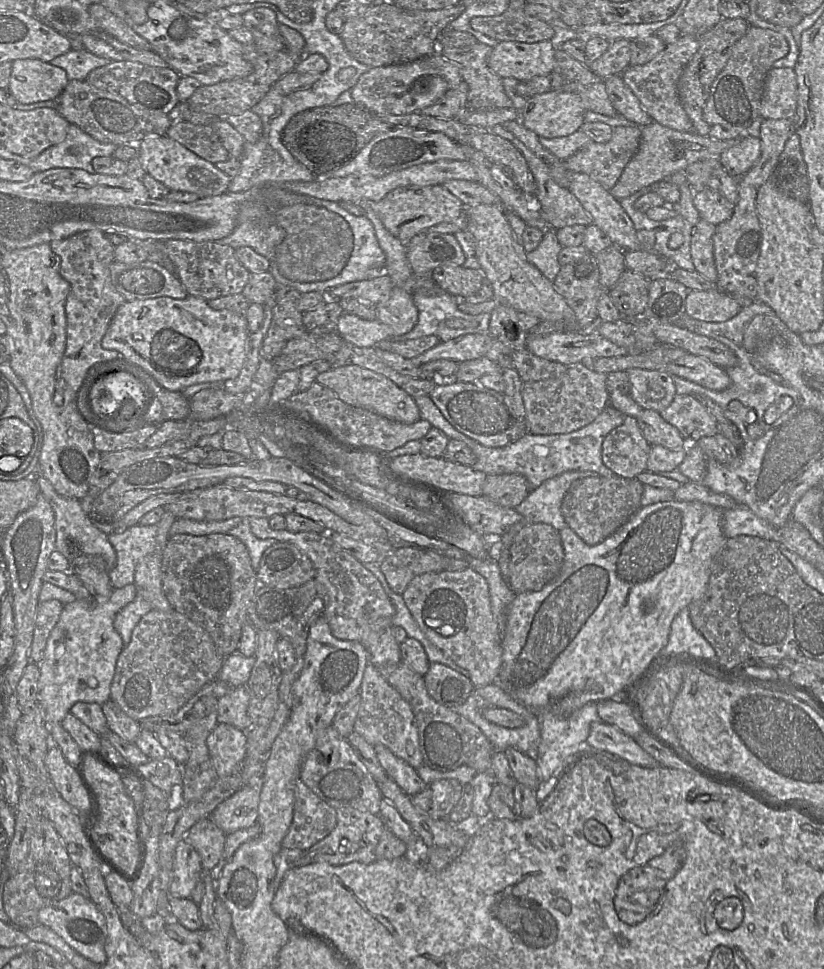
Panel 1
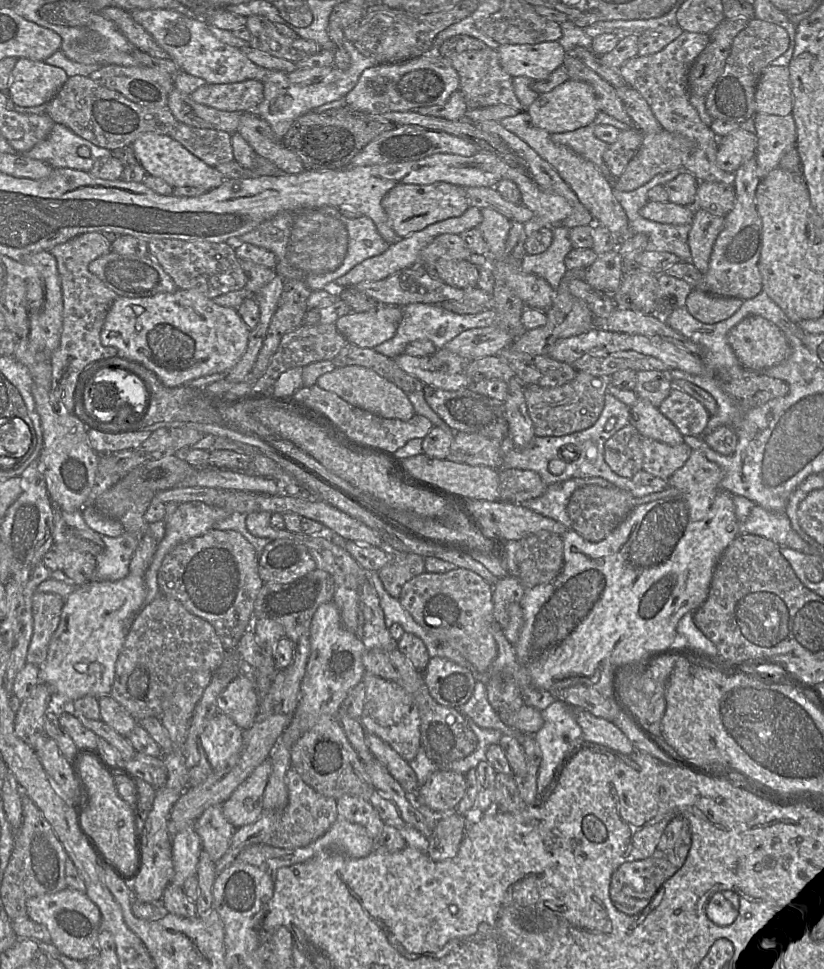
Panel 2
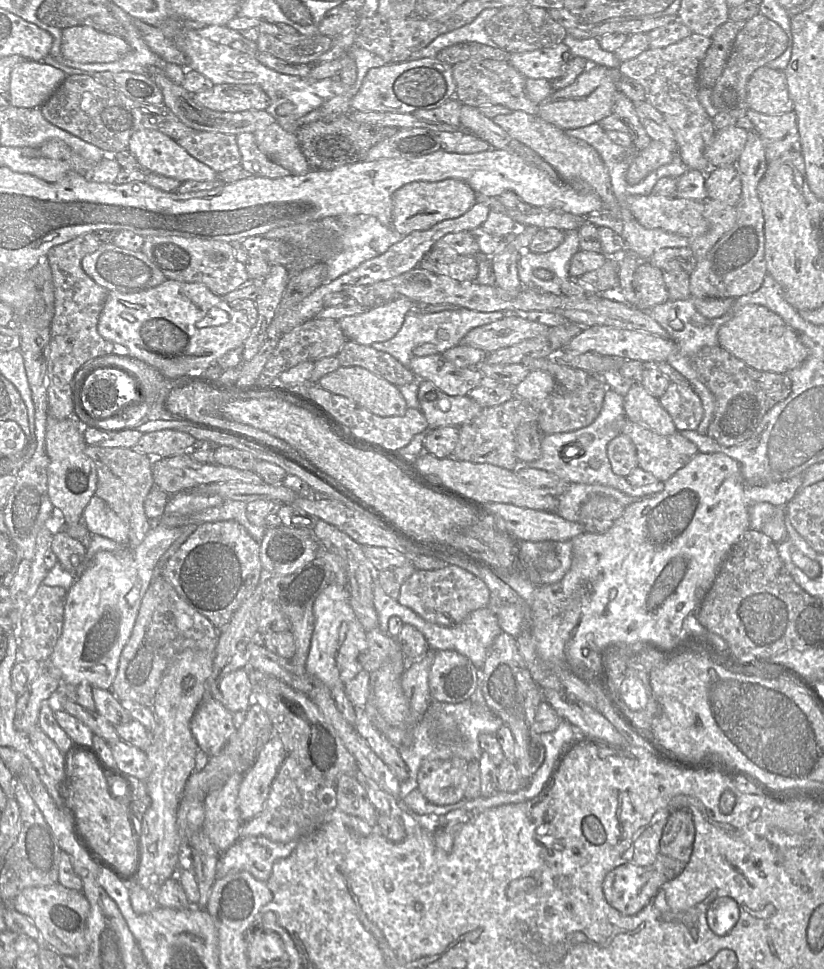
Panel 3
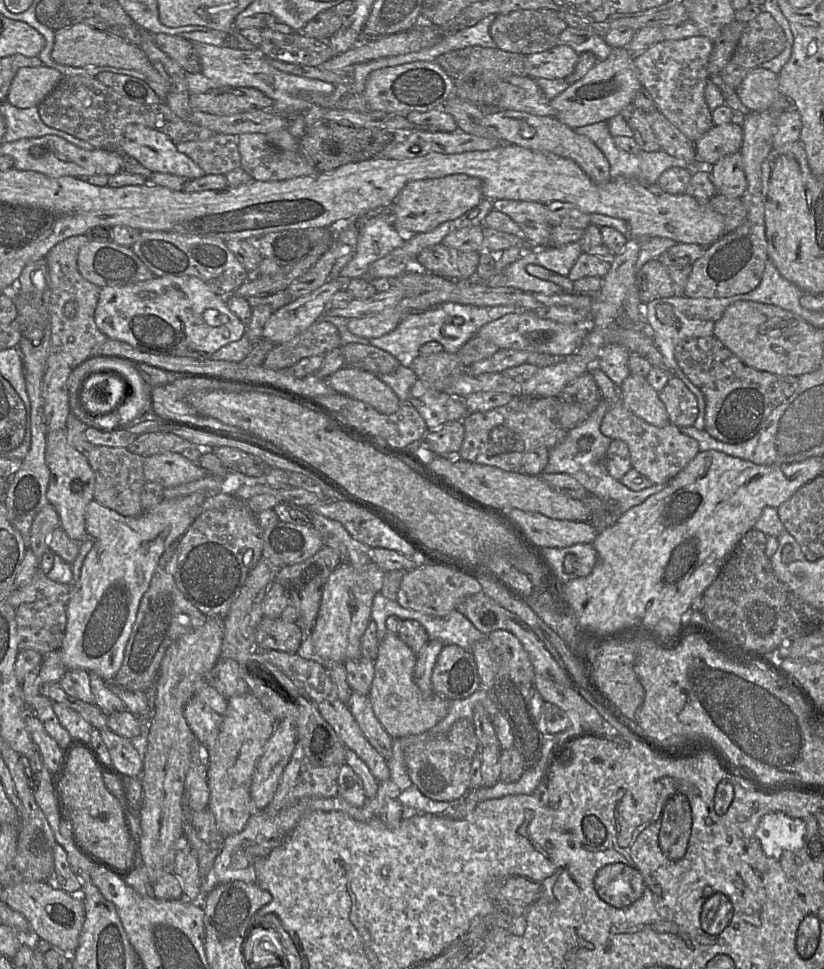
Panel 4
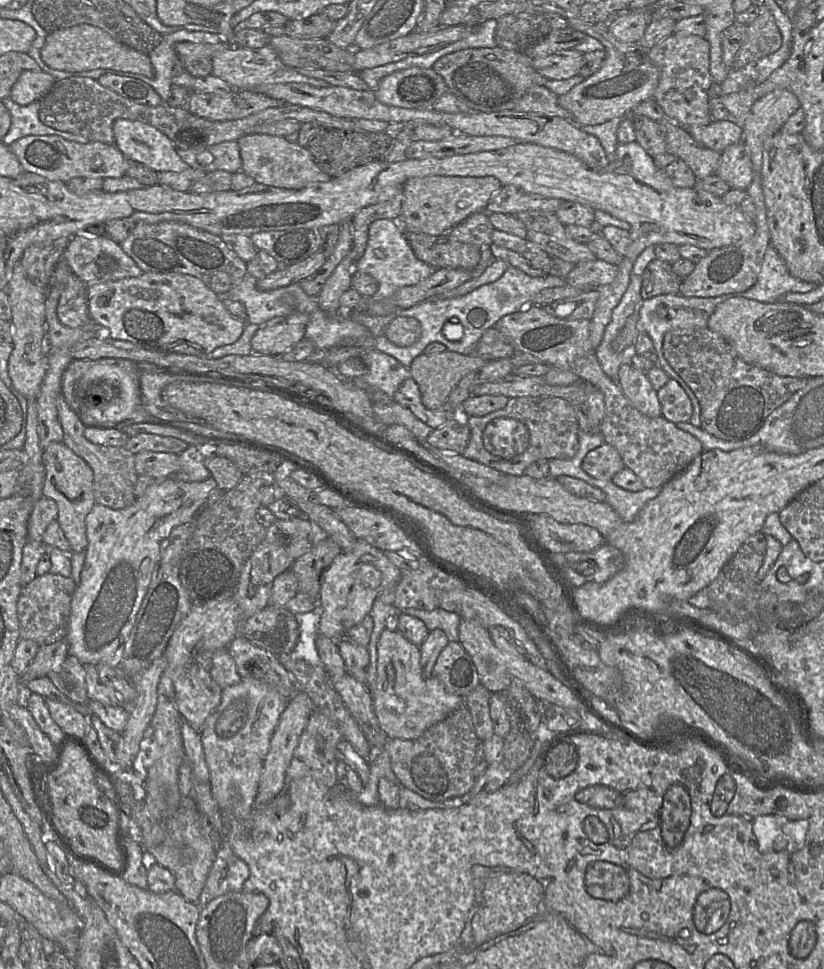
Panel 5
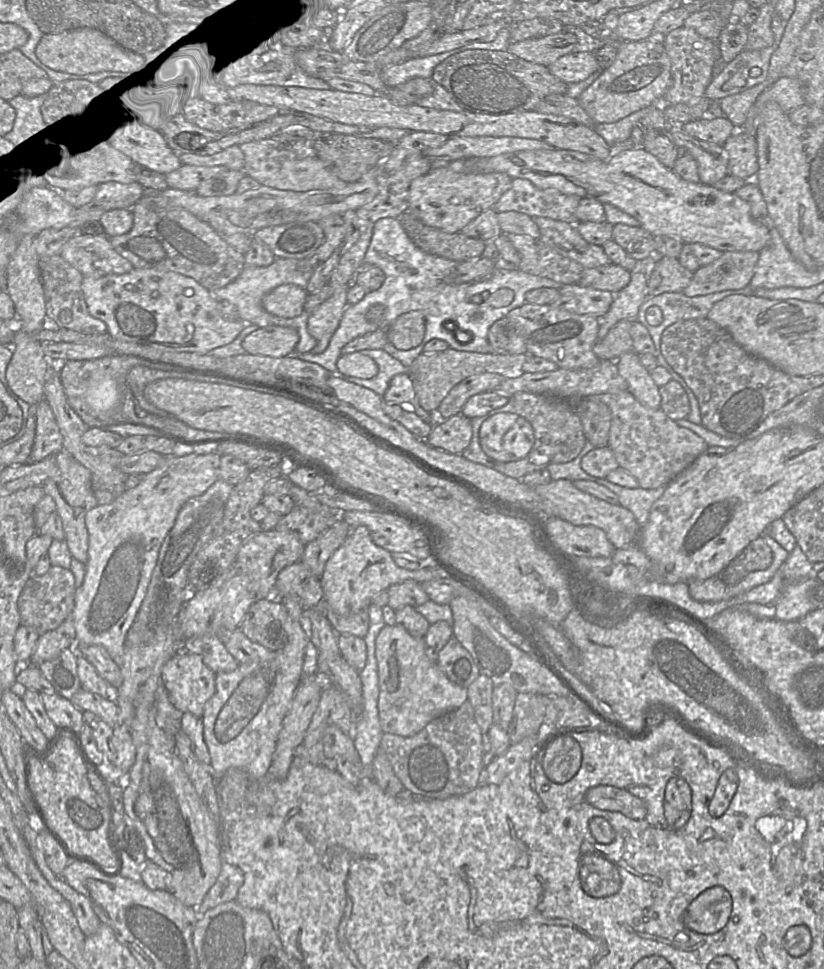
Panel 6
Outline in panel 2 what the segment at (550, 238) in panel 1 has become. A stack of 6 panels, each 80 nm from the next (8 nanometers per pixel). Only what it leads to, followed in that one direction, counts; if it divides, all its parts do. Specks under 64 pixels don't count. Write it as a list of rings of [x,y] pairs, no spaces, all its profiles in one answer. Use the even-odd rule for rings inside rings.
[[[557,225],[552,230],[553,240],[550,247],[539,254],[526,253],[521,269],[524,273],[544,278],[556,290],[567,271],[564,259],[573,247],[569,238],[569,228]]]

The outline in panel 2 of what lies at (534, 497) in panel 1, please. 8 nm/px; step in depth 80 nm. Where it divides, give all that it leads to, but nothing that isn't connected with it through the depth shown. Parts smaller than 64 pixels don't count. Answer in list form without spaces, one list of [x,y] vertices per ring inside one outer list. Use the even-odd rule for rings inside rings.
[[[600,477],[573,478],[548,485],[541,496],[520,505],[558,521],[568,529],[572,529],[572,522],[567,512],[569,499],[577,489],[588,485],[616,487]]]

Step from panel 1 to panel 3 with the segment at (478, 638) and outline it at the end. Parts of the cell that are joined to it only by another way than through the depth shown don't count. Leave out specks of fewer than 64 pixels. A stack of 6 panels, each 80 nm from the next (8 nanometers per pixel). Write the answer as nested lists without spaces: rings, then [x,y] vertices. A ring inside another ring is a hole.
[[[449,565],[438,570],[417,569],[402,584],[397,601],[427,622],[448,627],[461,623],[473,611],[487,607],[490,591],[486,584],[472,573],[456,565]]]

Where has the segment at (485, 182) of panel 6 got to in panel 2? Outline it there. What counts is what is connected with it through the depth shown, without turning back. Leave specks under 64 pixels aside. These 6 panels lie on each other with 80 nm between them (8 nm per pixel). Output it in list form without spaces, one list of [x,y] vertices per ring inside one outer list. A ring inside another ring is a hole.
[[[446,182],[429,185],[396,185],[384,196],[381,204],[388,216],[390,226],[399,238],[407,237],[436,222],[459,217],[470,207],[465,188]]]

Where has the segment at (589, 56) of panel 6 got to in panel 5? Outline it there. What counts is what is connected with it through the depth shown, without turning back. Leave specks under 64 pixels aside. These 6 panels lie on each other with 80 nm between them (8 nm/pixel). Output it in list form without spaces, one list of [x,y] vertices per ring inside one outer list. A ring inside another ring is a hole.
[[[575,49],[562,50],[532,59],[534,69],[547,80],[565,80],[579,75],[584,55]]]

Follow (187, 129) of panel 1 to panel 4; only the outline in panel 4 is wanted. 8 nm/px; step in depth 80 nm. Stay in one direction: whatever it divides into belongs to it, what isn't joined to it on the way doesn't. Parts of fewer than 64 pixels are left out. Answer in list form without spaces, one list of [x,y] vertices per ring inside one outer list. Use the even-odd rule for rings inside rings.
[[[216,133],[202,141],[176,144],[177,150],[189,156],[205,174],[223,174],[241,167],[237,136]]]

